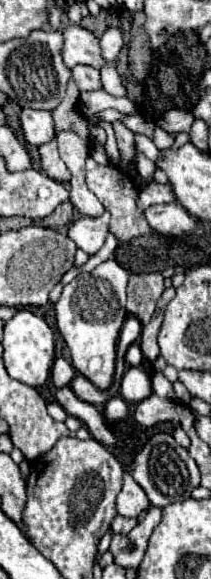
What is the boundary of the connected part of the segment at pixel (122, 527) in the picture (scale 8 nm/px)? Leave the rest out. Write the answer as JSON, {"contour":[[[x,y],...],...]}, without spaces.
{"contour":[[[117,515],[115,517],[115,521],[113,521],[113,525],[111,525],[111,529],[115,531],[115,533],[129,533],[135,525],[137,525],[137,517],[135,519],[127,519],[127,517],[123,517],[123,515]]]}

